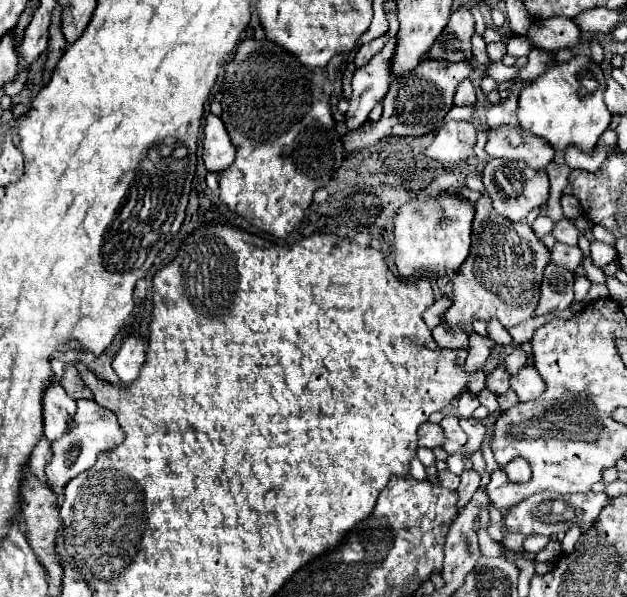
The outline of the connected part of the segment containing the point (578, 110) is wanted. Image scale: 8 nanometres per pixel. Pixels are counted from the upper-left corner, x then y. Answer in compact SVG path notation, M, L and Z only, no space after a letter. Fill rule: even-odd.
M577 54L567 62L551 62L543 74L521 88L517 110L519 124L523 130L549 140L553 148L565 150L573 144L583 152L591 152L611 120L603 100L605 90L607 82L603 70L591 56Z

